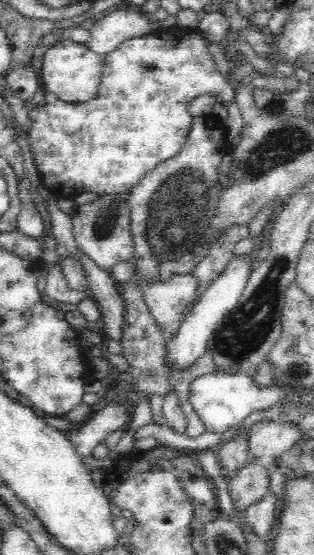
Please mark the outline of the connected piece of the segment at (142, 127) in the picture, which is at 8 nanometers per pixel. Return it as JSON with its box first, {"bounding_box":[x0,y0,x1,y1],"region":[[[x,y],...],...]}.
{"bounding_box":[26,24,235,200],"region":[[[173,24],[172,26],[162,26],[158,30],[152,30],[149,35],[137,37],[137,39],[129,39],[119,45],[119,49],[115,49],[104,57],[102,76],[98,85],[97,95],[93,99],[87,100],[85,103],[67,103],[57,100],[54,103],[47,104],[41,102],[28,111],[29,131],[26,133],[26,140],[31,147],[35,167],[39,172],[40,183],[47,188],[49,195],[55,200],[71,199],[74,200],[82,193],[95,193],[98,196],[113,196],[122,192],[129,193],[139,181],[149,172],[151,172],[160,162],[176,157],[183,149],[188,133],[192,124],[192,115],[189,113],[188,105],[192,99],[201,95],[209,94],[220,101],[222,105],[229,105],[235,99],[235,85],[228,81],[217,70],[214,57],[207,49],[207,41],[198,31],[196,27],[182,27]]]}

